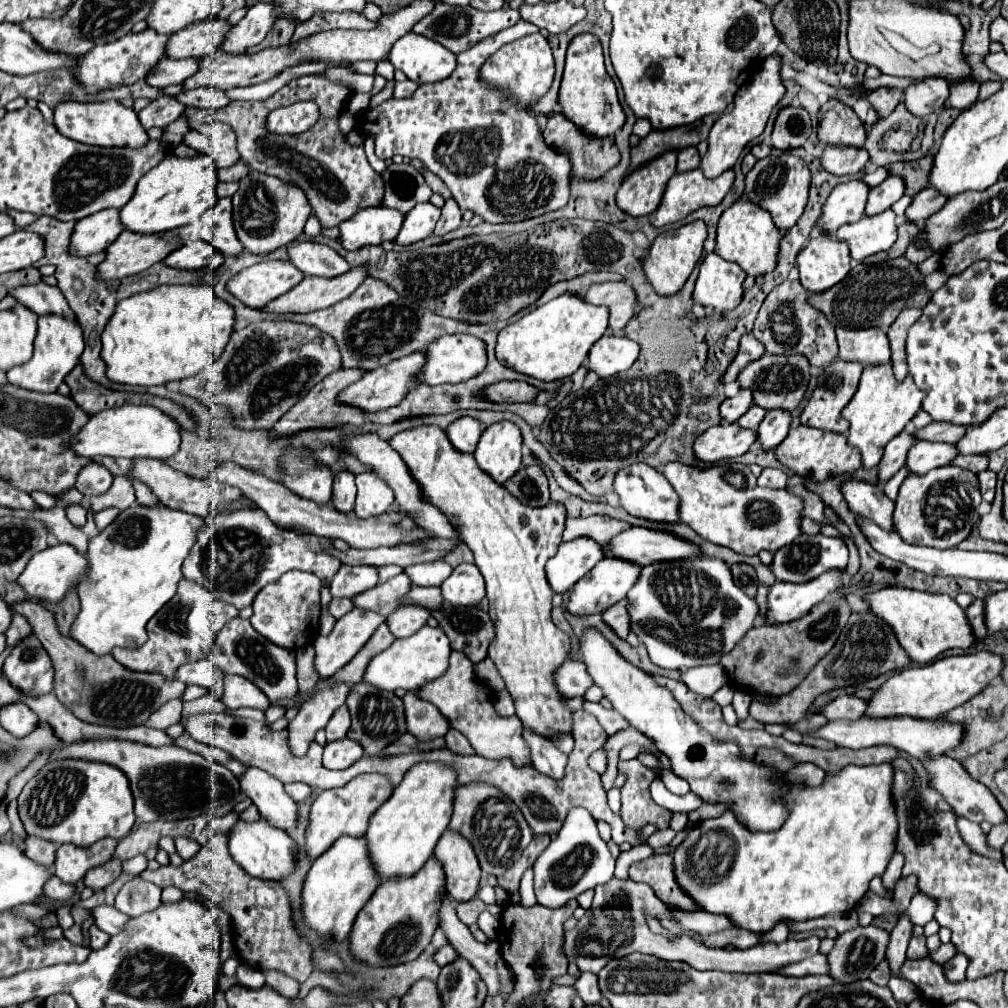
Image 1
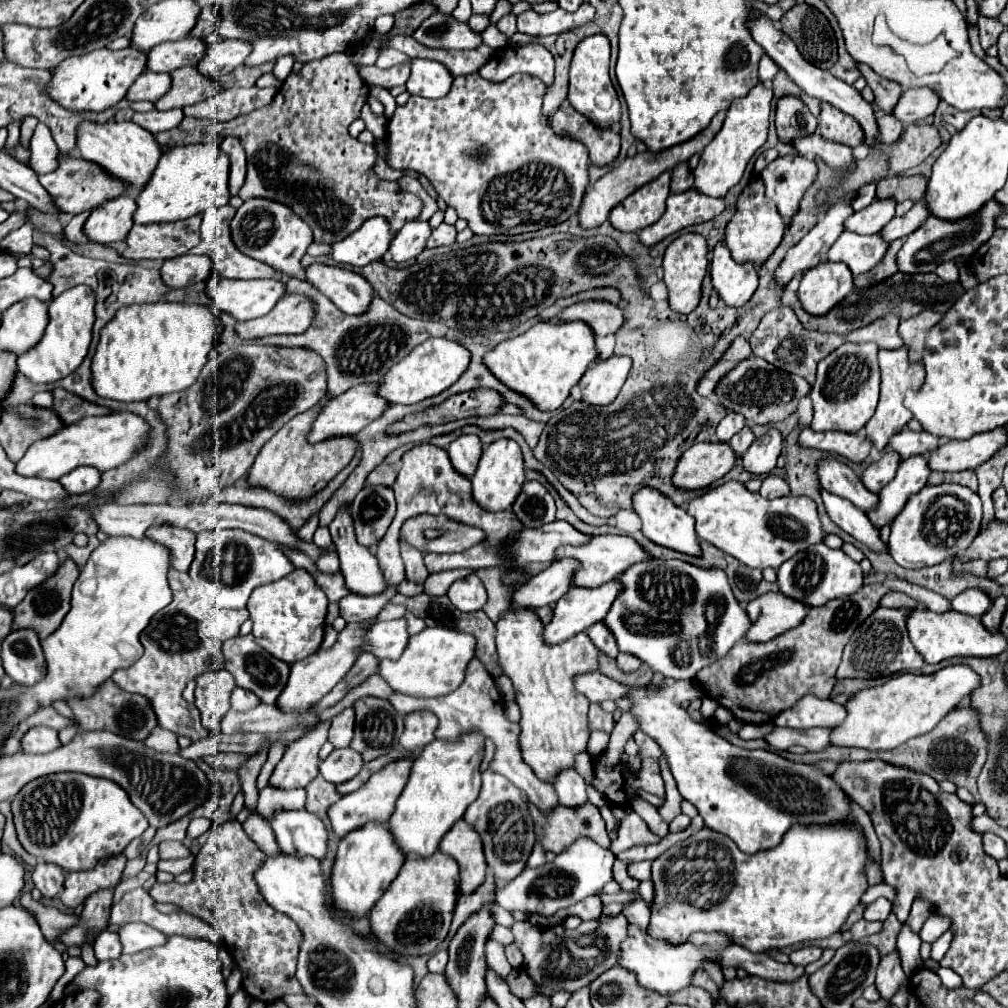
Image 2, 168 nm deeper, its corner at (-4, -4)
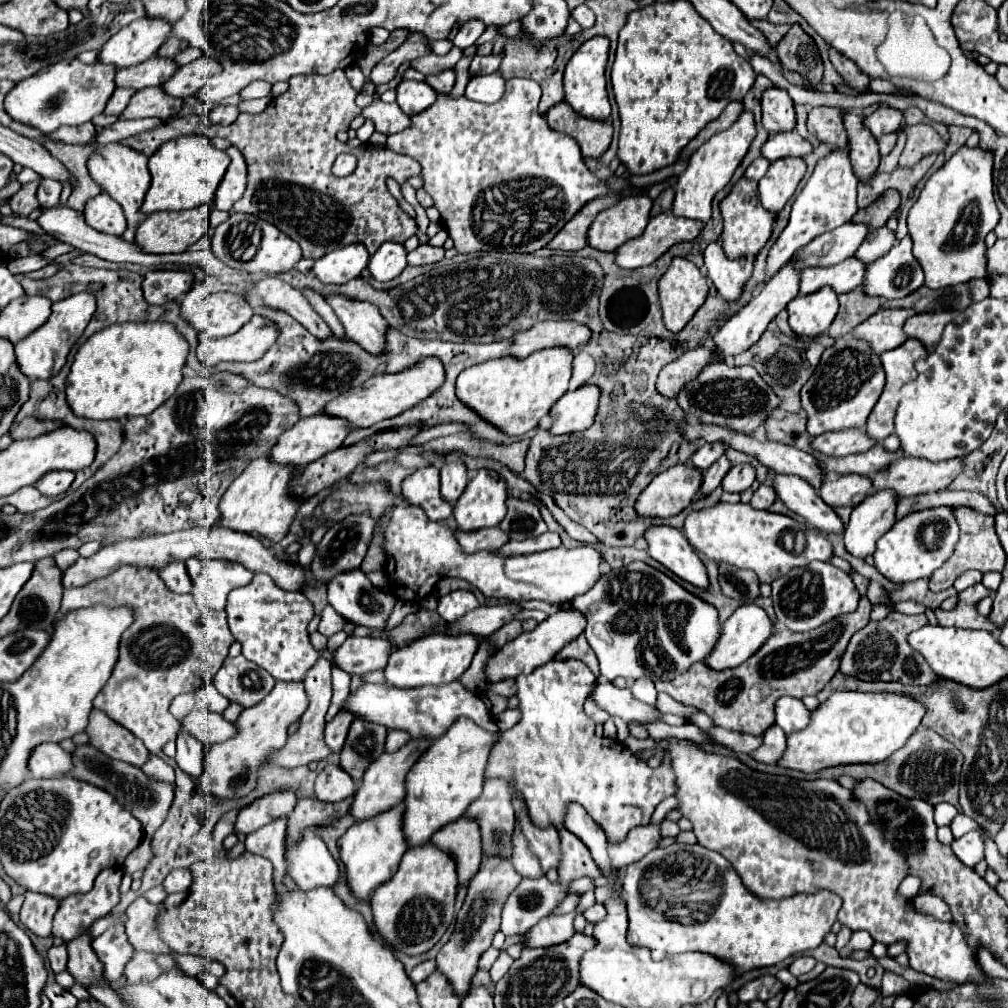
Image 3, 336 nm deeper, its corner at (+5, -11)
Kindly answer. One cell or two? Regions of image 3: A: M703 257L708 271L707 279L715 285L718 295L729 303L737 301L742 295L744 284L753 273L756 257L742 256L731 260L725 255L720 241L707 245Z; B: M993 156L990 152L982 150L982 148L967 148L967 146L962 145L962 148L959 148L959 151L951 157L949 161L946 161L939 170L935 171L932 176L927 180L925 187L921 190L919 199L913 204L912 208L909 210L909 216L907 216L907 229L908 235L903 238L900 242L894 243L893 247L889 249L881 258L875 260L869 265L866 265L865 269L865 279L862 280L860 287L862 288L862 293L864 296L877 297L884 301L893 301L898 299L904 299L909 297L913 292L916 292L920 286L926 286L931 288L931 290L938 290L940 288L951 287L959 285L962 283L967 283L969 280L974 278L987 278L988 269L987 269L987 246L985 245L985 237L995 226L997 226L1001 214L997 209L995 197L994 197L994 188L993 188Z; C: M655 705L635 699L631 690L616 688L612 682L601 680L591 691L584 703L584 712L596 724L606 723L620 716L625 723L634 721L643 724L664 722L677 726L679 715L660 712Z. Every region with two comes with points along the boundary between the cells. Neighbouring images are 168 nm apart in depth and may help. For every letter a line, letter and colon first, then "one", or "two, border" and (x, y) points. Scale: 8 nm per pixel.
A: one
B: two, border (908, 234), (911, 241), (912, 256), (921, 268), (924, 284)
C: two, border (591, 692), (591, 698), (611, 717)

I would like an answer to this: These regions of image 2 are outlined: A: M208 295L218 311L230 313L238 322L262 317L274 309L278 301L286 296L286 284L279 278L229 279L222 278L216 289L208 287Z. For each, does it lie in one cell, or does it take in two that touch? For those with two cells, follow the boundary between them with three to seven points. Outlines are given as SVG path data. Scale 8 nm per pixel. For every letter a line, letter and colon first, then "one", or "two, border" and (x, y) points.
A: one

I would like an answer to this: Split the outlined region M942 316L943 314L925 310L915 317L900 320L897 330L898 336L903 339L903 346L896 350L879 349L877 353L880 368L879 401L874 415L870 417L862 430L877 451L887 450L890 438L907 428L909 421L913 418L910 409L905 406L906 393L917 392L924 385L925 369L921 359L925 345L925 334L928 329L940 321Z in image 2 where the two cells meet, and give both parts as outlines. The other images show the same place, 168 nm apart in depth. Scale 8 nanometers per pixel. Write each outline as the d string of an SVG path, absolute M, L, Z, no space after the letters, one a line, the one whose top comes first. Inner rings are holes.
M925 310L915 317L900 320L898 336L903 339L903 346L907 348L907 356L910 364L921 362L925 345L925 334L928 329L936 325L943 314Z
M906 346L896 350L879 349L877 353L878 366L880 368L879 401L874 410L874 415L864 425L862 432L866 434L873 447L877 451L887 450L890 438L907 428L913 418L910 409L905 406L906 393L917 392L925 381L925 369L922 362L910 364Z

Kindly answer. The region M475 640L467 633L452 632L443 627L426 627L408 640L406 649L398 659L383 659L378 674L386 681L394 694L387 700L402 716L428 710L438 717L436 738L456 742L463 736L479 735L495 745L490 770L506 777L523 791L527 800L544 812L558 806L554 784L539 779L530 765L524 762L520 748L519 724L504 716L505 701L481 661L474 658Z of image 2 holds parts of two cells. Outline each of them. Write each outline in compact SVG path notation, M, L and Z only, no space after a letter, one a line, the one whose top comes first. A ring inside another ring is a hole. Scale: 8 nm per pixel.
M426 627L408 640L398 659L383 659L378 674L394 692L406 696L431 698L446 695L461 685L468 662L474 658L475 640L467 633L443 627Z
M472 658L468 662L461 685L446 695L420 698L394 692L387 700L402 716L422 710L434 713L439 720L438 729L435 733L438 740L456 742L467 735L479 735L488 738L495 745L493 759L489 763L490 770L510 780L518 789L523 791L527 800L530 800L542 811L548 812L548 810L558 806L559 801L554 784L539 779L530 765L524 762L522 748L519 745L520 725L512 723L504 716L505 701L498 692L493 676L478 659Z

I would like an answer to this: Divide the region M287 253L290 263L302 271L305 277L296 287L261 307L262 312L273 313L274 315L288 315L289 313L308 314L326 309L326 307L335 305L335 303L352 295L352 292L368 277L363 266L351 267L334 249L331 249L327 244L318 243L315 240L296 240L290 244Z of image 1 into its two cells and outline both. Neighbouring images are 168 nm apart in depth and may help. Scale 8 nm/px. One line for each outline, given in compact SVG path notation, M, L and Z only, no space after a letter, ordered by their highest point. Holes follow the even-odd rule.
M296 240L290 244L287 253L290 263L305 276L334 278L351 269L351 265L334 249L315 240Z
M363 266L351 267L347 273L334 278L305 276L296 287L261 307L261 311L288 315L326 309L352 295L367 277Z

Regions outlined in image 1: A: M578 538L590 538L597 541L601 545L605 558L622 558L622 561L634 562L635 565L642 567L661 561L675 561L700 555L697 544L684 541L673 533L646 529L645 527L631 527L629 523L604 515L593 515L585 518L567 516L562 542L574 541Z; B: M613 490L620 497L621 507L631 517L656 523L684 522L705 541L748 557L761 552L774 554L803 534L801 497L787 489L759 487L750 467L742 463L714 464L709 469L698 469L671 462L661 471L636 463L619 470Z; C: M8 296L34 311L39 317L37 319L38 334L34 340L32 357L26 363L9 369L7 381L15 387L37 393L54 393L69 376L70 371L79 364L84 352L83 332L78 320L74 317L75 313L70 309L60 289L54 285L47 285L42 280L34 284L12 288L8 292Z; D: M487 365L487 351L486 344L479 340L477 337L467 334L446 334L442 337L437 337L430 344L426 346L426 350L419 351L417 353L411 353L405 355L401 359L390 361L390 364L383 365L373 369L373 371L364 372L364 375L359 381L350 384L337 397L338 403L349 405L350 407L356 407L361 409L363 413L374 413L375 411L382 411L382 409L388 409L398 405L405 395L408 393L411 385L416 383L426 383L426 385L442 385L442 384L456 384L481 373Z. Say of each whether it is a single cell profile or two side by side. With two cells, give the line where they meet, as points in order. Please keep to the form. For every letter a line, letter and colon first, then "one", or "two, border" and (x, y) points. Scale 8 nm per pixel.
A: two, border (631, 528), (622, 530), (605, 545), (601, 546)
B: two, border (661, 471), (661, 474), (678, 497), (678, 516), (681, 521)
C: two, border (39, 316), (52, 312), (66, 317), (73, 317)
D: two, border (422, 351), (424, 361), (423, 365), (414, 374), (415, 381)

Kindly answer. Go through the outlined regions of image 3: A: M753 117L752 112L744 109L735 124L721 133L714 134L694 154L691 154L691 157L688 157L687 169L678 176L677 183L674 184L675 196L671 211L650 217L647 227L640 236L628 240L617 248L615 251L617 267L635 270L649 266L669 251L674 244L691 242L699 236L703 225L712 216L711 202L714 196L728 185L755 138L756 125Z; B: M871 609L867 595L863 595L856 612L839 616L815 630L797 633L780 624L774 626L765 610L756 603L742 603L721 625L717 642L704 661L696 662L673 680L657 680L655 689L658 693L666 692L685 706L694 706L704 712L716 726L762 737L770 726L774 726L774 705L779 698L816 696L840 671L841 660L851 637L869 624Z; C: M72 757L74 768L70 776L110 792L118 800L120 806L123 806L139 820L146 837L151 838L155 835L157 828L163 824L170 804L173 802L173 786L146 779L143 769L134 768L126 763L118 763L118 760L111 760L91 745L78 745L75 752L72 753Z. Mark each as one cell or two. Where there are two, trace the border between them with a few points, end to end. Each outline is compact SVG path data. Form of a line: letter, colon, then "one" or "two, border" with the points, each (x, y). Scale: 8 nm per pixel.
A: two, border (669, 211), (677, 216), (699, 220), (704, 224)
B: two, border (775, 626), (763, 643), (739, 665), (717, 670), (708, 667), (704, 661)
C: one

